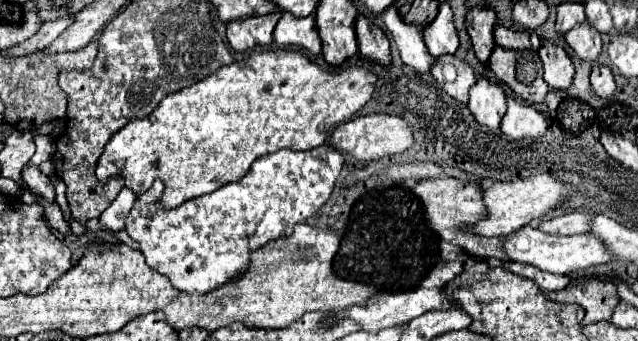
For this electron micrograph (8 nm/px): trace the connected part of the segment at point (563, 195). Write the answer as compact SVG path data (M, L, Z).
M536 174L524 180L512 180L512 182L494 182L482 192L482 200L486 206L486 218L478 220L472 226L466 226L464 230L476 232L480 236L508 236L516 232L518 228L530 224L532 220L538 220L548 210L556 208L562 200L566 200L572 194L572 190L558 180L554 180L548 174Z

